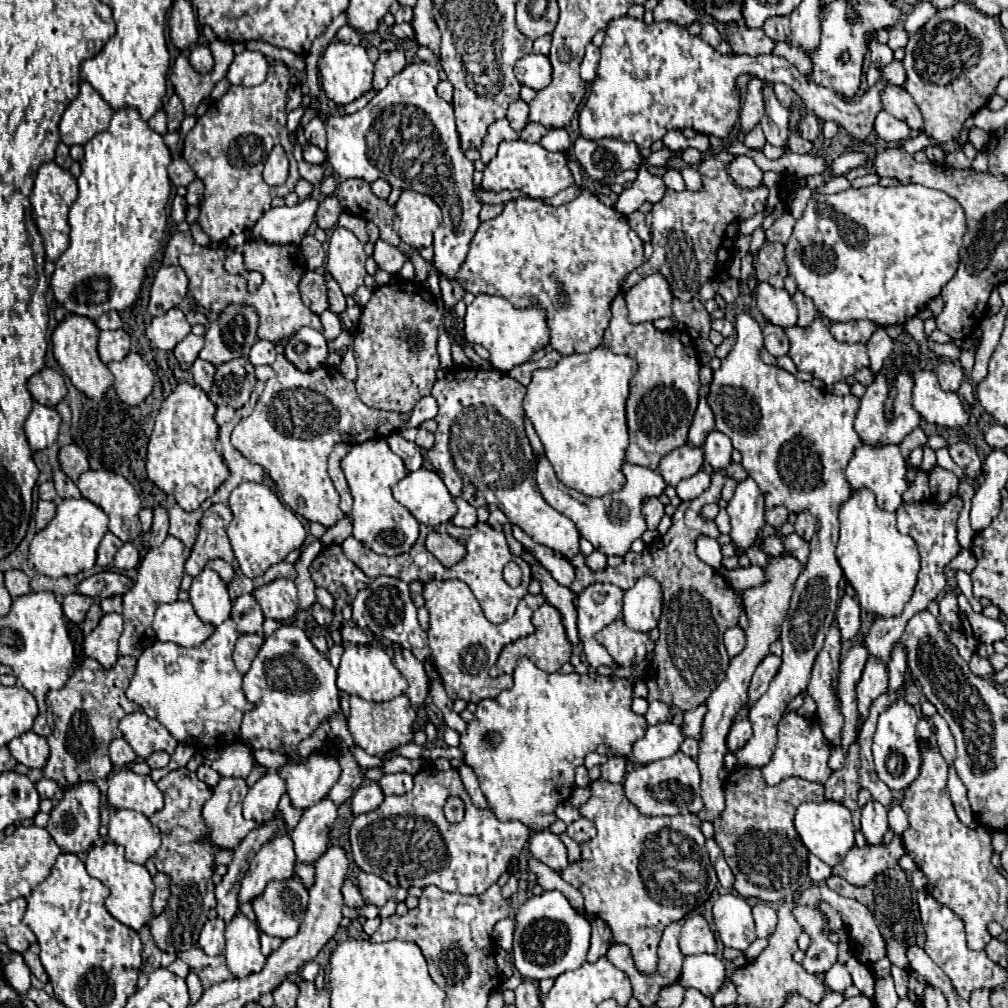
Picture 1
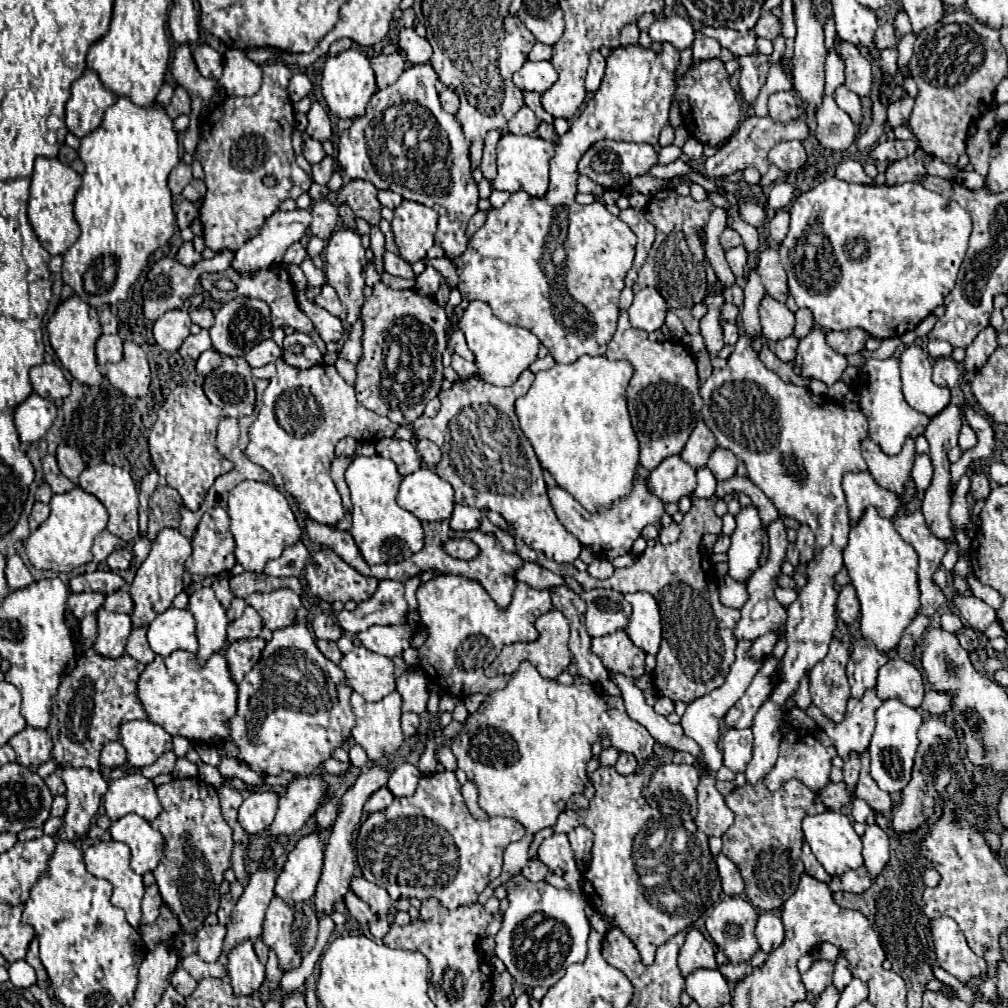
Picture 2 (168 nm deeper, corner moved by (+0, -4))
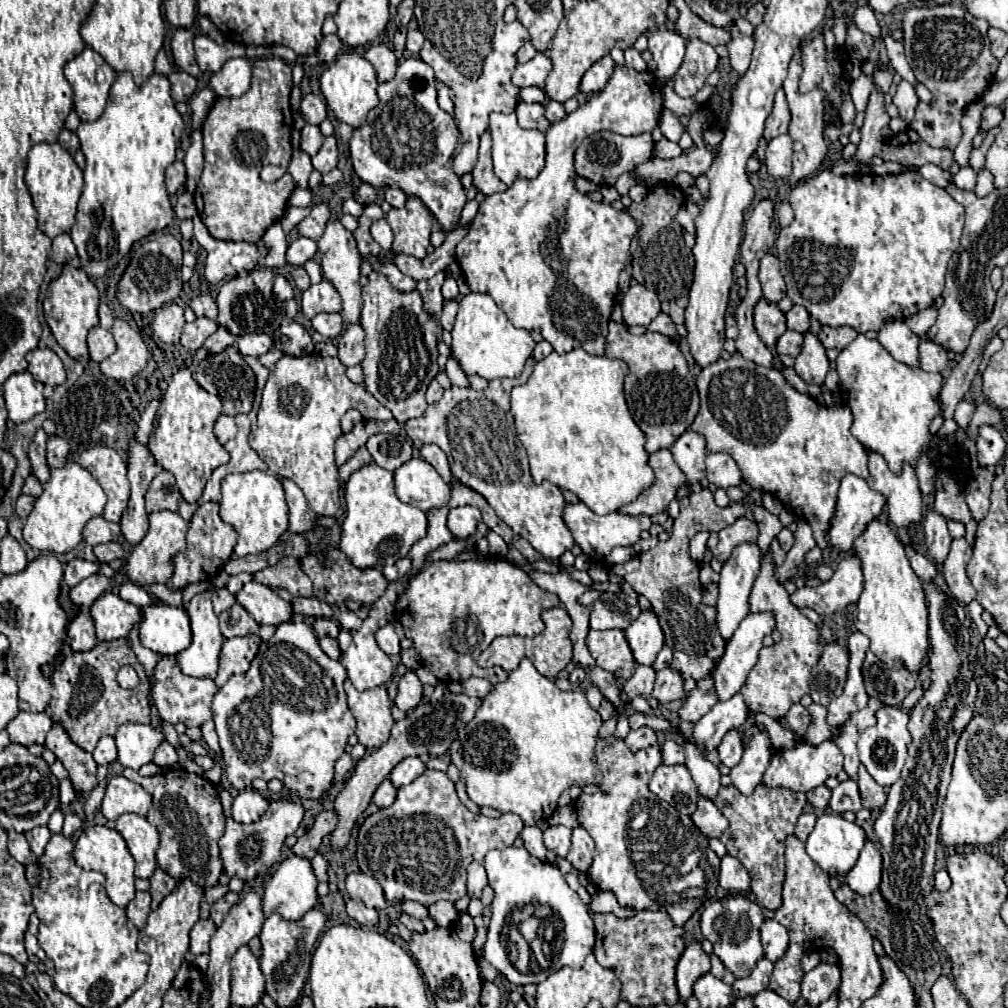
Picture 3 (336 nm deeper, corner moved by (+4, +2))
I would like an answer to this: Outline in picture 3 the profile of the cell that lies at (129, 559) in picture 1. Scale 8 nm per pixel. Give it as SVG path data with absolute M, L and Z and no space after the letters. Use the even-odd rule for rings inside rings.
M102 543L102 545L94 547L94 555L98 557L100 563L110 563L114 559L120 559L122 553L124 551L122 551L120 543Z

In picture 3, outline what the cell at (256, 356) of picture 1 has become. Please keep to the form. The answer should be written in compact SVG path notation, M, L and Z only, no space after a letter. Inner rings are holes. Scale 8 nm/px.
M248 333L244 337L238 337L238 349L242 355L260 357L262 353L272 349L272 339L266 333Z

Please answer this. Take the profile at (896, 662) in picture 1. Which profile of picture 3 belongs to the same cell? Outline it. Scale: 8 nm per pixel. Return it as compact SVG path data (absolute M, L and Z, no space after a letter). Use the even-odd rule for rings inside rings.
M882 707L876 713L878 723L874 727L868 727L862 731L860 741L858 741L858 755L862 765L868 769L872 779L882 785L890 787L900 779L900 771L906 761L906 747L912 741L906 725L908 725L908 711L902 711L900 707Z

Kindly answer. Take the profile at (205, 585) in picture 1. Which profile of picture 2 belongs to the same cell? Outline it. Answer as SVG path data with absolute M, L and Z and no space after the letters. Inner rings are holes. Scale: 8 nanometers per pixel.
M202 587L200 591L192 593L188 609L196 619L196 635L200 643L198 661L204 663L214 651L224 649L228 643L226 609L220 605L210 587Z

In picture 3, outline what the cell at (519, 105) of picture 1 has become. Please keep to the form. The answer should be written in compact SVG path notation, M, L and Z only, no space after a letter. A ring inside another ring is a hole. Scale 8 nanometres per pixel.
M518 103L516 115L518 115L518 125L522 129L538 129L544 133L550 127L542 103Z

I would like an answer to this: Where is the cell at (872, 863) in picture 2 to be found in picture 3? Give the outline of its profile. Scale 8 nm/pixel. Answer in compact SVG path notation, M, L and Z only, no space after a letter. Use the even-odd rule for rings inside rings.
M866 841L864 849L860 851L860 857L852 871L846 875L846 883L854 893L860 893L862 897L872 895L880 885L882 875L882 855L880 847L874 841Z

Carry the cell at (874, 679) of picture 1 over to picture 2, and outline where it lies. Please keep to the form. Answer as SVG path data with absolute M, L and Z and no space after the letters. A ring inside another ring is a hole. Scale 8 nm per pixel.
M868 689L862 699L850 697L844 721L840 725L830 723L822 717L820 709L816 705L810 705L806 709L806 715L812 717L824 733L834 741L834 747L842 759L848 759L850 751L862 753L870 739L872 739L872 727L874 727L874 713L876 707L880 707L882 699L876 695L876 689Z

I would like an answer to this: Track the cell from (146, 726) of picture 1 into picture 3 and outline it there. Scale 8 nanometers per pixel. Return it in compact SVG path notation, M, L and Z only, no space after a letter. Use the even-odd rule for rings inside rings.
M124 723L118 727L114 739L118 747L118 761L122 763L122 767L138 771L142 765L152 761L156 747L164 741L164 733L162 727Z

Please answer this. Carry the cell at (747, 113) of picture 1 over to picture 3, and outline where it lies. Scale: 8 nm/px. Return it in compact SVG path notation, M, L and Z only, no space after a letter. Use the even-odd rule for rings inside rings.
M734 23L728 25L728 31L732 33L732 41L728 43L730 63L732 63L732 67L742 75L742 73L748 69L748 65L750 65L750 57L752 57L754 41L752 41L752 37L742 35Z

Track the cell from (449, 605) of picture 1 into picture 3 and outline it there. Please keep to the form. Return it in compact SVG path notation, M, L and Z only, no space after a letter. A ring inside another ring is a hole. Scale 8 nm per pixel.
M470 559L470 561L434 561L408 583L404 593L394 603L396 621L404 627L406 637L414 643L420 663L428 667L440 681L464 681L468 677L482 677L492 683L506 681L504 669L480 669L476 659L498 635L528 635L534 637L544 629L540 619L542 611L560 605L558 595L540 589L532 579L514 563L506 559Z

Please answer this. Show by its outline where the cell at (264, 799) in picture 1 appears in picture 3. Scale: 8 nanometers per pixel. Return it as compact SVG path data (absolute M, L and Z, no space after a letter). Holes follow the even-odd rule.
M244 789L234 799L232 819L238 823L254 823L254 821L260 821L260 817L266 813L268 807L270 803L264 795L260 795L254 789Z

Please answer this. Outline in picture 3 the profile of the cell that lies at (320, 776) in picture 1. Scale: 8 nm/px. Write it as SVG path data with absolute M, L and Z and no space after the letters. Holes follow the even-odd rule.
M218 783L216 789L218 789L218 793L220 793L220 801L222 801L222 807L224 807L226 821L228 821L228 823L226 823L226 831L224 831L224 835L220 837L220 841L218 841L218 845L220 845L220 857L222 857L222 865L224 865L224 873L226 873L228 877L238 877L238 879L242 879L242 881L256 879L258 875L264 875L274 863L280 861L280 857L282 857L282 847L284 847L286 837L294 835L296 829L298 829L300 823L302 823L304 807L298 805L298 803L280 799L280 801L270 803L268 811L264 813L264 817L262 817L258 823L242 825L242 823L236 823L236 821L230 817L230 791L228 791L222 783Z

